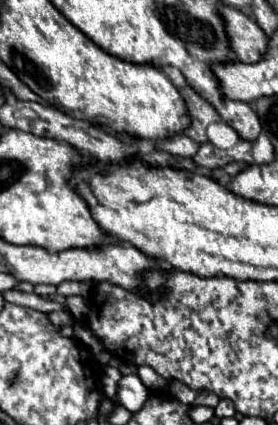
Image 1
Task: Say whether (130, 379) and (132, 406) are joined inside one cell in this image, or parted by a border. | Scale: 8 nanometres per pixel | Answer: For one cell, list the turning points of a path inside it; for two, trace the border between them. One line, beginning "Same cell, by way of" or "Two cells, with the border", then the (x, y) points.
Same cell, by way of (140, 394)

